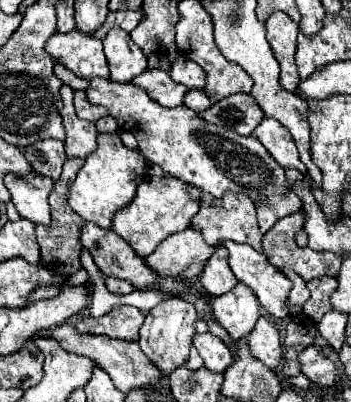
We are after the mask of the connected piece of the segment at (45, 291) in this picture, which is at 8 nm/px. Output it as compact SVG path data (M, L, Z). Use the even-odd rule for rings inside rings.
M50 285L50 287L38 287L32 295L30 295L30 301L40 301L40 299L50 299L58 293L58 285Z

